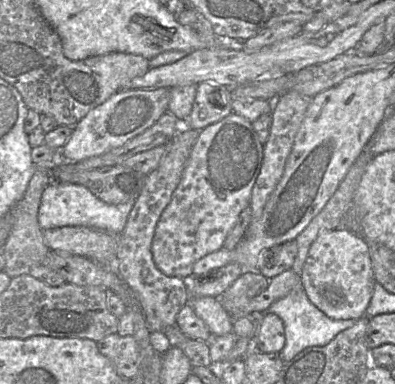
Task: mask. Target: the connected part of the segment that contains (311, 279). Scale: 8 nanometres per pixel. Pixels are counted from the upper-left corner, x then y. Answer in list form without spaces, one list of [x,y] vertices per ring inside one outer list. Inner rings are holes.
[[[346,229],[320,232],[309,248],[300,275],[309,300],[329,318],[358,320],[365,316],[376,279],[369,244],[360,235]]]

